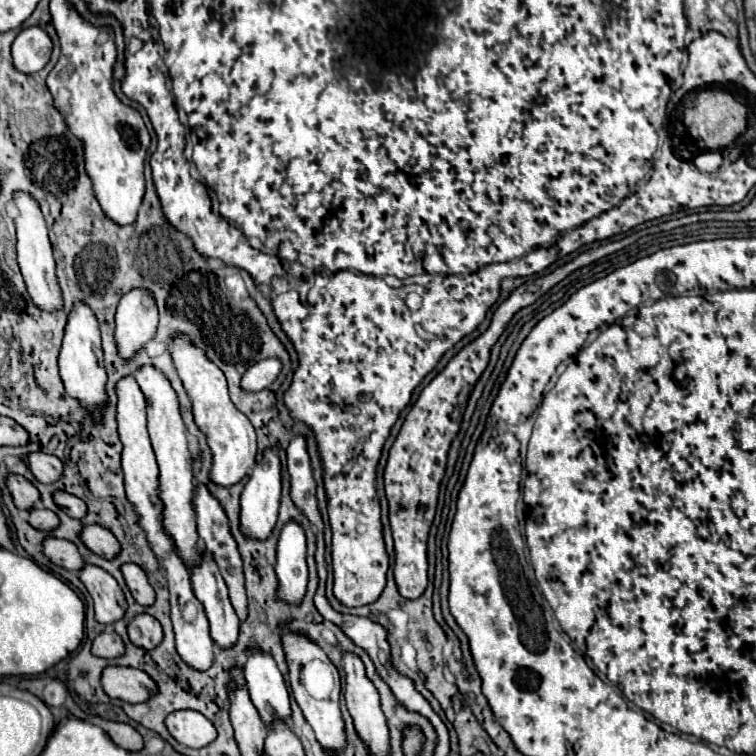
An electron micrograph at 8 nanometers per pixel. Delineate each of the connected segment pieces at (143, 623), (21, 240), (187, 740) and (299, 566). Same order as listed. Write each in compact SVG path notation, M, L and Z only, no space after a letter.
M147 613L137 615L137 617L129 623L127 631L129 631L129 639L131 639L137 647L147 649L147 651L155 649L155 647L159 645L159 641L163 641L161 623L159 623L155 617L147 615Z
M13 193L13 203L19 209L19 217L15 217L17 227L17 261L21 267L21 273L27 283L27 291L35 305L39 305L45 311L53 311L61 307L61 291L55 277L55 261L51 253L51 243L47 237L47 223L41 213L39 203L29 193Z
M191 709L171 713L165 719L165 725L181 745L193 749L201 749L203 745L209 745L217 737L217 729L213 727L213 723L199 711L191 711Z
M287 521L277 543L275 573L279 579L279 597L299 603L307 587L307 539L305 529L297 521Z

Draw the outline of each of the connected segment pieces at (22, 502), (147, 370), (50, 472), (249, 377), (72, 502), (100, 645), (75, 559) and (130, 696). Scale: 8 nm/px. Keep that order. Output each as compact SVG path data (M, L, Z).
M9 475L7 477L7 485L9 485L9 491L13 495L13 501L15 501L17 509L31 511L33 507L39 505L39 491L25 477L21 477L21 475Z
M143 365L137 369L135 379L147 399L147 419L149 419L149 437L153 451L157 455L157 465L159 465L159 495L163 501L163 525L165 531L175 539L177 551L181 559L193 567L199 561L199 535L197 535L197 525L195 525L195 511L191 505L193 499L193 475L191 475L191 455L187 449L187 435L185 435L185 423L179 415L179 401L177 393L173 391L171 383L159 369L153 365Z
M31 453L27 459L31 473L39 483L55 483L59 481L59 477L63 477L63 463L55 455Z
M271 357L271 359L263 359L255 365L251 365L247 369L247 373L243 375L243 381L241 381L241 387L245 391L261 391L261 389L267 389L275 379L277 375L281 373L281 361L277 357Z
M57 491L55 493L55 503L69 515L69 517L75 517L75 519L83 519L87 515L87 505L75 497L75 495L69 495L65 491Z
M105 631L105 633L95 637L91 653L97 657L103 657L103 659L115 659L115 657L121 657L125 653L125 645L117 633Z
M47 537L43 541L43 553L59 567L65 567L67 571L79 571L83 569L83 559L81 553L77 549L75 543L71 541L63 541L63 539L55 539L55 537Z
M107 667L101 683L111 699L127 703L143 703L157 693L155 681L145 671L133 667Z

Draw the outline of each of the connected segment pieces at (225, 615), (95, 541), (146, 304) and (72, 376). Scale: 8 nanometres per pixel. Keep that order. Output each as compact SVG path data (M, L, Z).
M203 551L199 569L189 569L189 575L193 593L205 607L213 641L219 647L231 647L237 641L239 617L235 609L231 609L227 585L223 577L219 577L219 567L211 561L211 553Z
M101 525L83 527L81 539L93 553L105 559L115 559L119 555L119 541L115 541L115 535L109 529L103 529Z
M135 287L123 293L115 315L115 339L121 357L135 355L147 341L151 341L157 321L157 305L149 289Z
M75 301L67 325L65 325L65 337L63 347L59 353L59 371L63 385L67 393L75 399L79 399L85 407L89 407L95 415L99 415L99 407L107 401L105 395L105 381L107 373L103 367L103 351L101 351L101 333L99 333L99 321L95 313L91 313L91 307L83 301Z

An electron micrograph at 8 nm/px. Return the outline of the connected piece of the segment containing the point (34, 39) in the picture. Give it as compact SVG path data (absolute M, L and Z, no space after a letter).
M39 25L25 27L13 41L13 65L23 73L41 71L51 57L51 37Z

